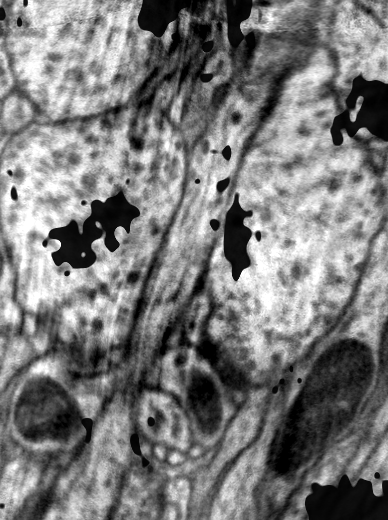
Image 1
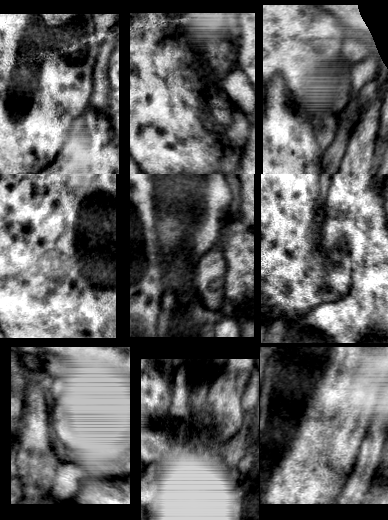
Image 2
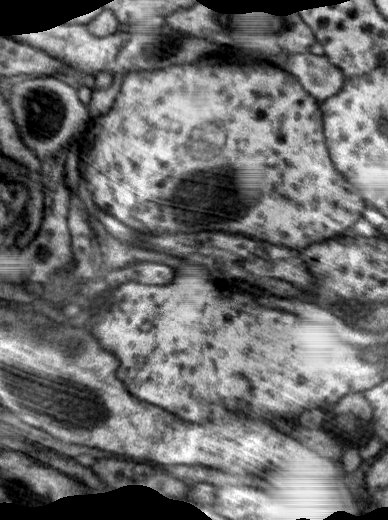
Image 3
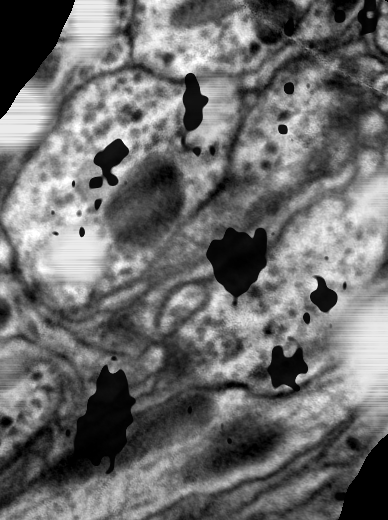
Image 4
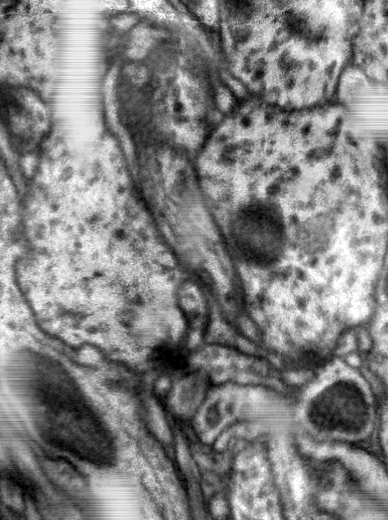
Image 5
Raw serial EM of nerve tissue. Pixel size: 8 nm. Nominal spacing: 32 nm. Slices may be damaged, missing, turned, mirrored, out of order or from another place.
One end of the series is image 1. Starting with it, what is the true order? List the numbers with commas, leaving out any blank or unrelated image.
1, 5, 3, 4, 2

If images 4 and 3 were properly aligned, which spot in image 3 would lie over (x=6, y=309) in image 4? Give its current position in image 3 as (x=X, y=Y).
(x=56, y=130)

